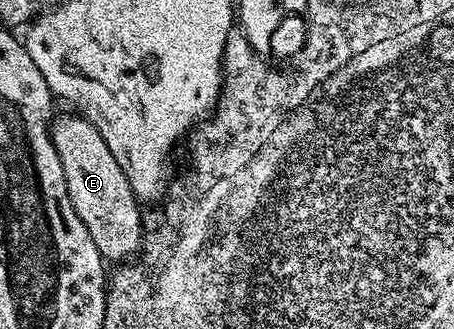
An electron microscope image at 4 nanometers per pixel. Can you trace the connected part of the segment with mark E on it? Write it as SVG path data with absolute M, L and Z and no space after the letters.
M55 115L50 125L50 137L56 146L56 154L60 154L60 166L64 166L68 198L80 222L88 226L88 234L92 234L92 242L96 242L96 250L100 250L103 261L129 261L141 249L144 239L138 195L132 190L128 178L124 178L120 162L112 158L108 142L100 138L100 130L89 124L85 116L73 115Z

